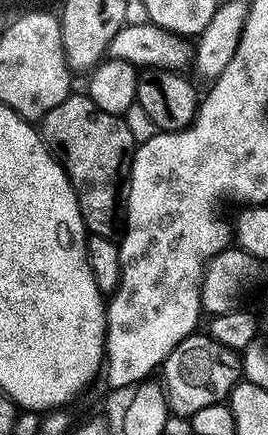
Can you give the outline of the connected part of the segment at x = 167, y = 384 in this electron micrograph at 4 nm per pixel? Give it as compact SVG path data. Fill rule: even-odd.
M203 331L190 333L169 355L161 366L161 384L170 401L171 412L177 418L190 419L205 407L226 402L233 387L243 377L243 359L236 350L225 347L216 337Z

